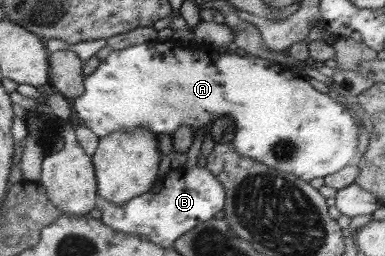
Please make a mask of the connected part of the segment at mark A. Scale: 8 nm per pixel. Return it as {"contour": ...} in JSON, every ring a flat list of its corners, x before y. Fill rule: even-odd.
{"contour":[[157,39,151,42,144,42,142,44,130,46,121,50,113,50,106,55,106,58,100,61,97,69,88,76,84,77,83,85,85,86,84,93,78,95,71,100,71,108,74,113,74,120,77,124,82,124,86,128,90,128,98,139,105,138,116,131,124,129,130,131,138,126,150,129,153,134,159,136,161,133,168,133,171,135,174,131,182,125,192,125,194,130,204,127,208,122,214,122,222,115,228,115,236,121,236,130,234,139,232,140,233,146,236,151,245,158,252,158,257,162,262,162,266,166,270,166,276,171,282,173,292,173,300,177,306,182,310,182,313,178,320,178,328,176,329,174,338,173,344,166,355,163,358,159,358,145,359,145,359,125,352,118,351,114,344,108,343,103,339,103,332,99,326,93,322,93,314,88,306,79,298,74,294,68,278,64,269,59,262,57,247,57,236,54,235,51,229,49,218,52,218,46,200,46,200,44,192,42,189,47,183,46,178,41,171,39,166,42,160,42]]}

